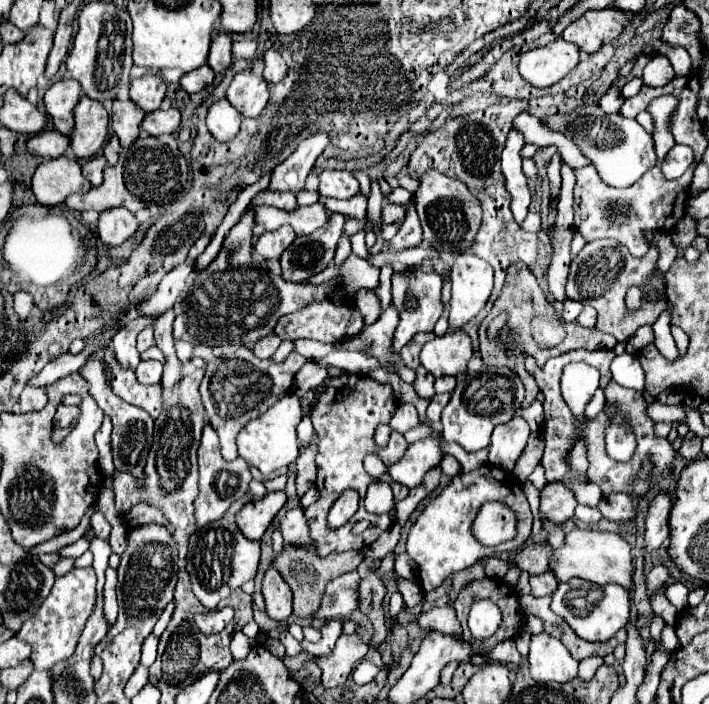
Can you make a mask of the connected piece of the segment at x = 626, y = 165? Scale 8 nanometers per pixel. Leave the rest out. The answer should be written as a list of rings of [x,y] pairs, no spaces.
[[[577,106],[573,112],[543,116],[541,122],[549,130],[571,138],[579,146],[581,154],[595,166],[601,180],[609,186],[627,188],[657,164],[651,134],[647,134],[637,120],[625,118],[621,114],[605,114],[599,106]]]

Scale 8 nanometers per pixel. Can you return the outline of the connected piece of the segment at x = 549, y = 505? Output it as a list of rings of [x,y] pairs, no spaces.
[[[561,482],[545,484],[539,498],[541,498],[539,510],[541,510],[543,518],[549,518],[553,522],[565,522],[565,520],[573,518],[577,500],[575,500],[573,492],[567,490]]]

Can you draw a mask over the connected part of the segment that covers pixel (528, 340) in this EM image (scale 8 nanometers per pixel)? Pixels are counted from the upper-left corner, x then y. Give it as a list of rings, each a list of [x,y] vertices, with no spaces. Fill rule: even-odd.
[[[523,262],[511,264],[511,268],[507,268],[507,280],[505,280],[501,296],[495,300],[491,311],[479,327],[479,351],[483,362],[487,366],[507,366],[507,368],[511,368],[511,372],[515,372],[517,376],[523,378],[523,382],[525,382],[523,384],[525,386],[525,402],[523,402],[523,406],[525,408],[535,400],[535,396],[539,392],[533,376],[525,370],[525,364],[523,364],[525,356],[533,356],[537,364],[545,364],[549,358],[559,356],[559,354],[569,352],[569,350],[577,350],[577,348],[613,350],[617,346],[617,340],[611,334],[603,334],[597,328],[583,328],[579,322],[571,322],[571,324],[561,322],[559,324],[557,320],[559,320],[557,312],[553,310],[553,306],[549,304],[549,300],[541,292],[541,288],[539,288],[539,284],[535,280],[535,276],[531,274],[531,270]],[[499,312],[507,312],[509,320],[507,320],[507,326],[501,330],[501,334],[495,340],[491,340],[487,336],[487,326],[491,324],[491,320]],[[557,326],[563,328],[561,338],[555,338],[555,334],[553,334],[553,330],[557,330]]]

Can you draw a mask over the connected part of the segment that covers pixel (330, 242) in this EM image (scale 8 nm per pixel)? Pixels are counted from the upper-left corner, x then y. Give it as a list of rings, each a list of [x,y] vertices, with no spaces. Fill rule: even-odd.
[[[335,212],[327,218],[323,228],[309,236],[297,236],[297,240],[291,242],[291,246],[281,254],[283,278],[291,282],[305,282],[325,270],[335,256],[337,240],[343,234],[343,224],[345,216]]]

